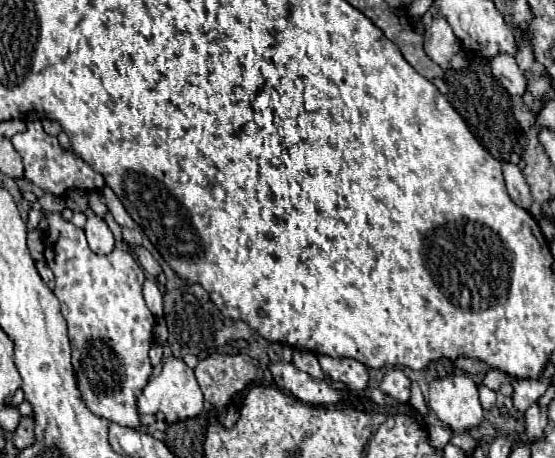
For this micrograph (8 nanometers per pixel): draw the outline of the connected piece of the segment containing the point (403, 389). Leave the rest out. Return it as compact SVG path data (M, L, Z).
M390 369L380 381L380 389L398 401L410 399L410 379L402 369Z

